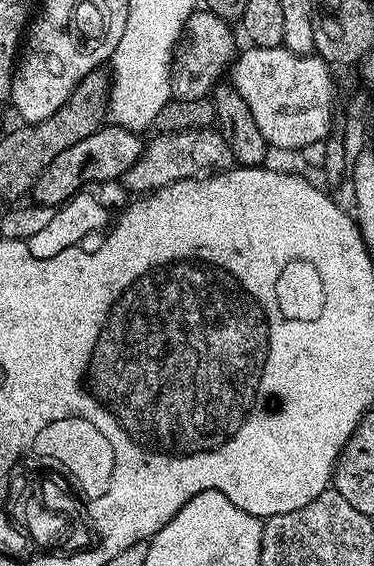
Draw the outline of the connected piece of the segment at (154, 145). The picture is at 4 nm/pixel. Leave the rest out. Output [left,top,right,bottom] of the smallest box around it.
[121,130,233,193]

